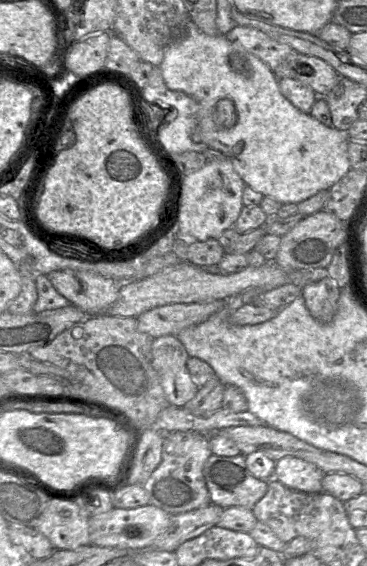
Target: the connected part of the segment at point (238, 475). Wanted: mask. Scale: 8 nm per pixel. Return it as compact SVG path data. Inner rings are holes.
M212 454L203 467L212 504L252 509L266 494L268 481L259 480L248 470L242 454L226 457Z

